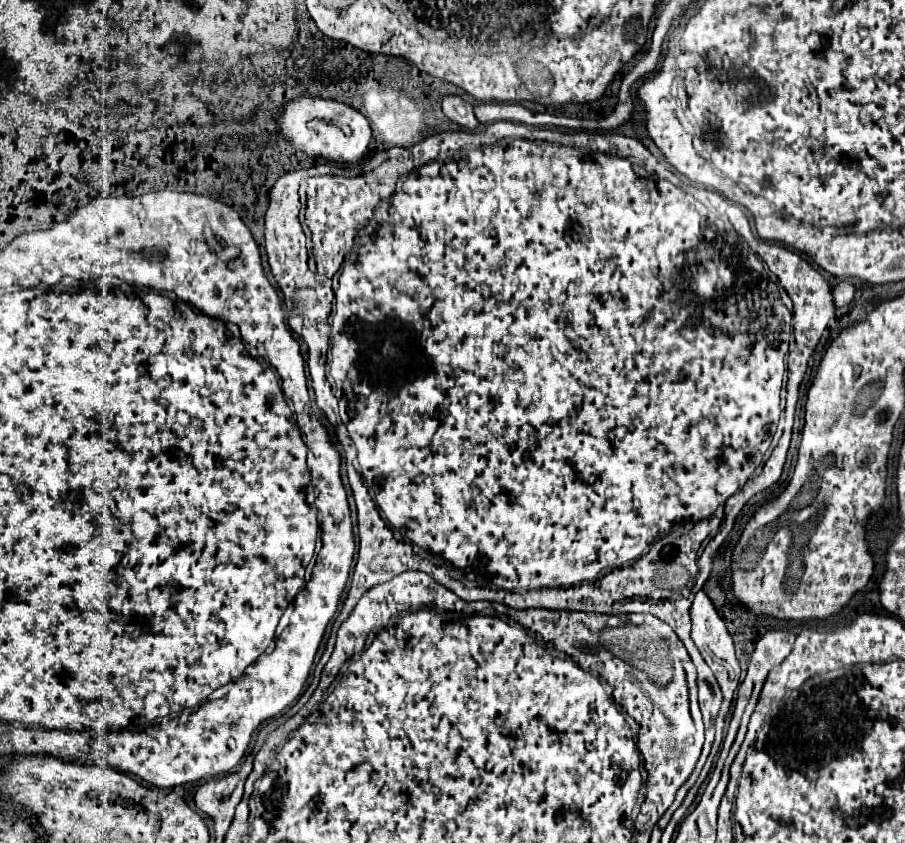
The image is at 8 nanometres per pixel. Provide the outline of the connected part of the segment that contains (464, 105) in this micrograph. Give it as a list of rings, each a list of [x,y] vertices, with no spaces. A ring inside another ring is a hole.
[[[447,95],[443,99],[443,113],[449,121],[465,127],[465,129],[477,129],[479,121],[473,113],[473,105],[467,103],[465,99],[457,97],[457,95]]]

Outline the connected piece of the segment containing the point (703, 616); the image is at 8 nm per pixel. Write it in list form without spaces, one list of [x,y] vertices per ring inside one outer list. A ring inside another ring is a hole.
[[[699,591],[693,599],[693,605],[689,609],[691,613],[691,639],[693,643],[697,645],[701,657],[705,659],[705,663],[711,667],[711,671],[715,673],[719,685],[721,685],[721,691],[723,691],[723,705],[721,705],[721,711],[719,711],[719,719],[717,719],[717,725],[723,725],[727,713],[729,713],[729,707],[733,703],[733,695],[739,687],[739,675],[741,675],[741,669],[739,669],[739,663],[737,663],[737,657],[735,657],[735,649],[733,649],[733,639],[723,623],[723,619],[717,615],[711,599]]]

